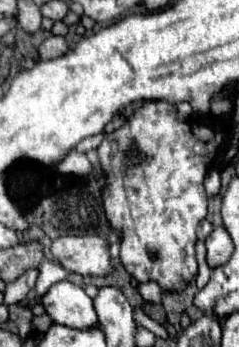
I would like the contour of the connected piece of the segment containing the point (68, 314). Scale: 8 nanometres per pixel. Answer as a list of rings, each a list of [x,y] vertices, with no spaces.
[[[60,281],[52,285],[42,297],[42,307],[52,317],[52,321],[66,327],[88,329],[98,325],[92,299],[84,293],[82,287],[70,281]]]

